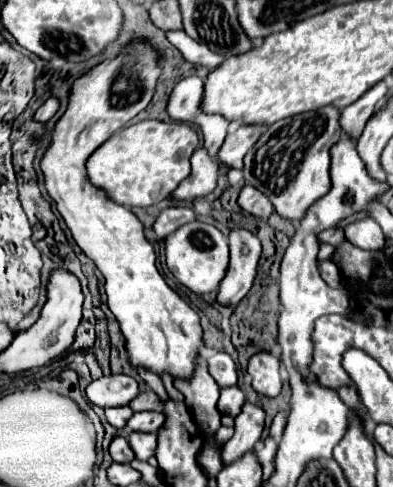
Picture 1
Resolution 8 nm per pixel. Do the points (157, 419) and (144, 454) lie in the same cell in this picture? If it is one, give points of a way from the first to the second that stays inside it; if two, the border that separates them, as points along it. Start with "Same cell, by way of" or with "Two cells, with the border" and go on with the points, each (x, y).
Two cells, with the border (127, 432), (135, 431), (158, 433)

